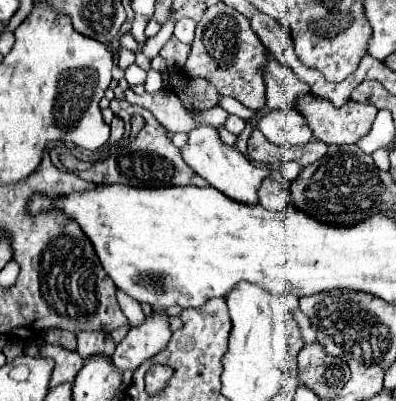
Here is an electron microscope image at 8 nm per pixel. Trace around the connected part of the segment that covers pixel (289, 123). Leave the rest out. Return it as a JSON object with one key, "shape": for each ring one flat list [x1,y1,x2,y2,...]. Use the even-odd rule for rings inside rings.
{"shape":[[295,109,269,111,257,121,257,129,275,145,303,145,313,137,307,121]]}

